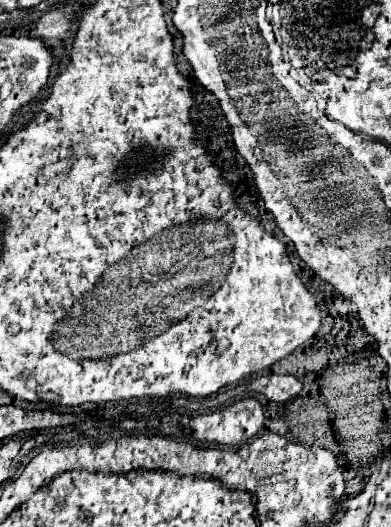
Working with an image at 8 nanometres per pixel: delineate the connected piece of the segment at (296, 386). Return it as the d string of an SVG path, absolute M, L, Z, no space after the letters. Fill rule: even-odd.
M270 374L256 378L250 384L250 390L264 394L272 402L283 404L299 395L302 382L292 374Z

